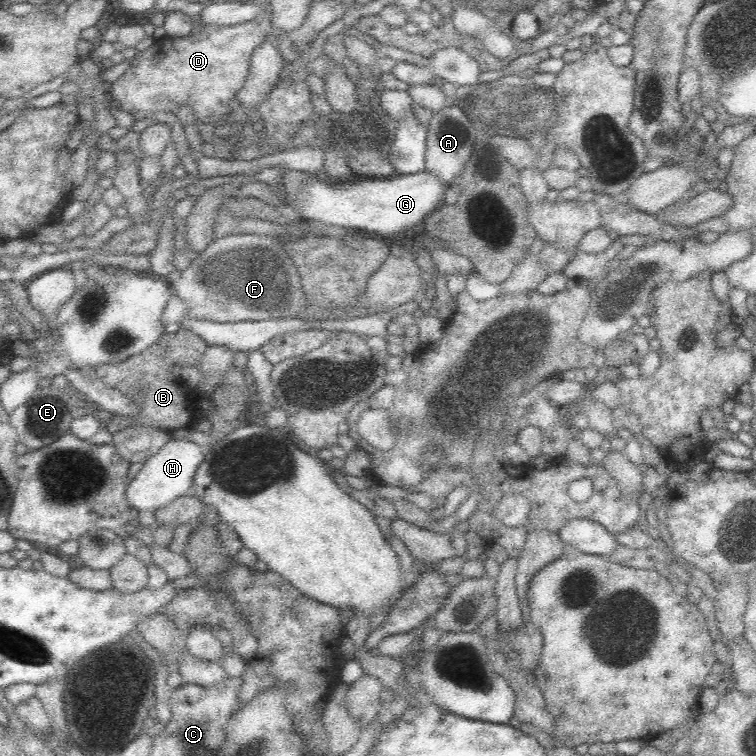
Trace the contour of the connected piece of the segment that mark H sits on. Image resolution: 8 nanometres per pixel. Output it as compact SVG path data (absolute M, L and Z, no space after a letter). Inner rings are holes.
M171 439L154 456L143 462L135 478L128 484L126 501L136 511L155 511L179 496L189 494L194 483L194 474L201 460L201 448L186 439Z

